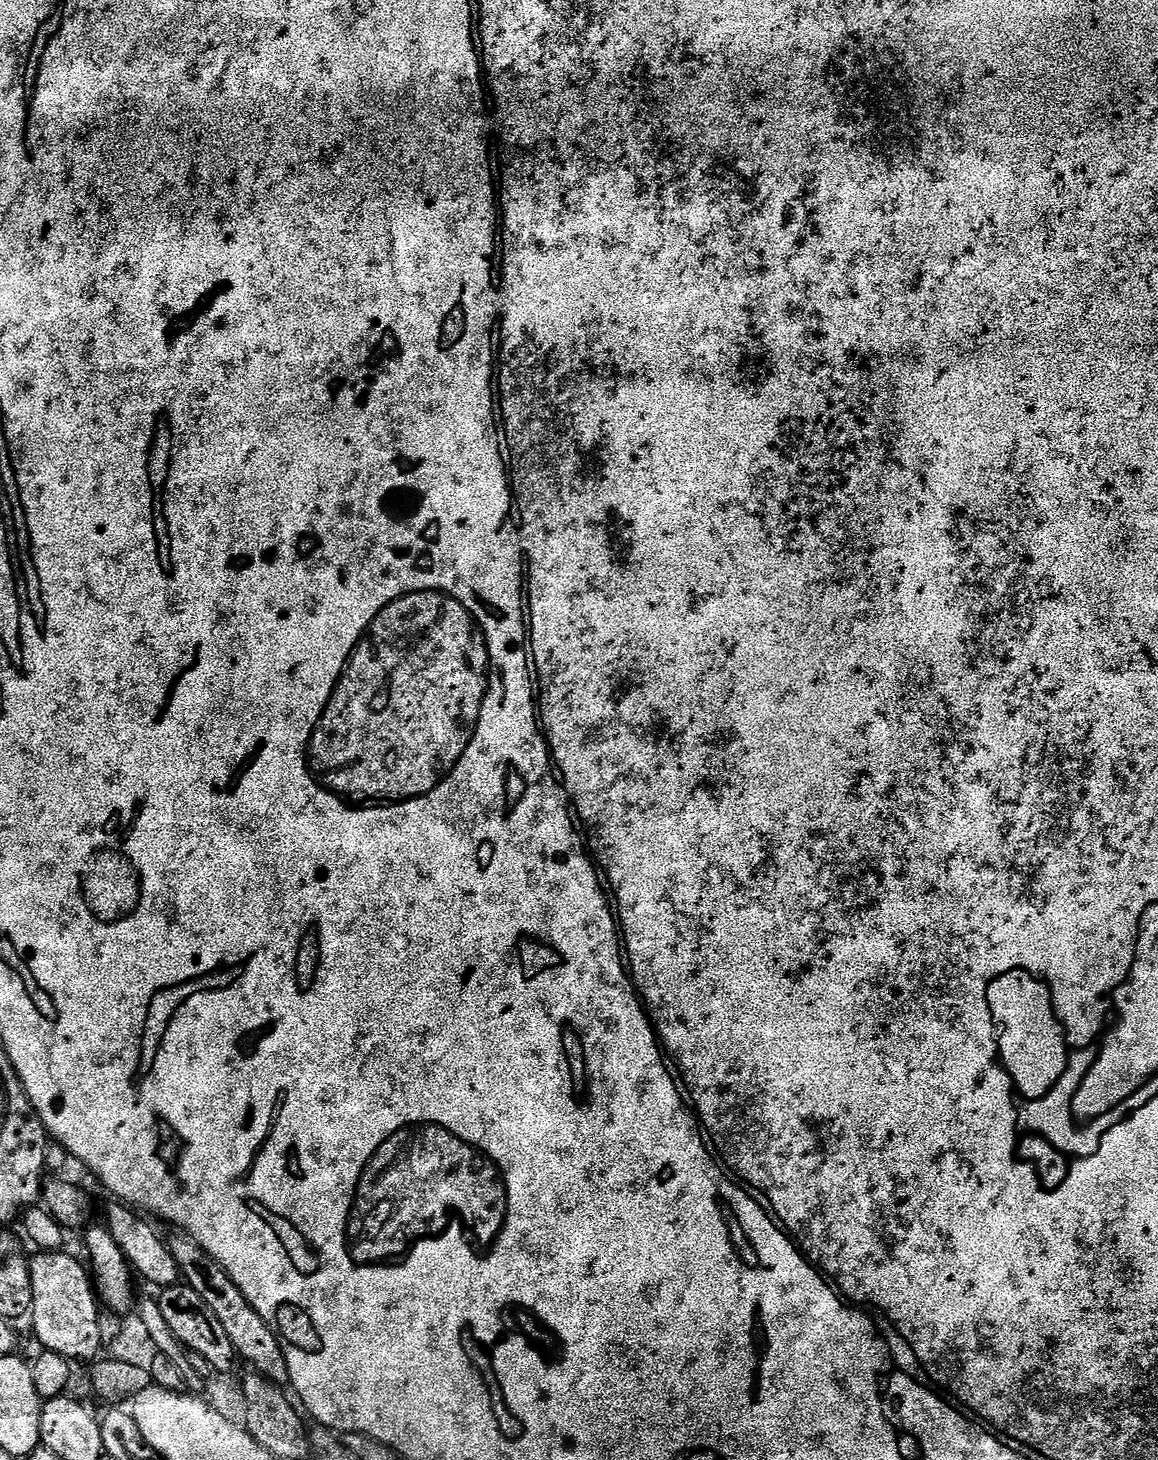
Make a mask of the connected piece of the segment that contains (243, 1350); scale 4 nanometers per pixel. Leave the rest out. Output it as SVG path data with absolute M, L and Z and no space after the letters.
M176 1234L176 1237L168 1240L168 1248L176 1256L180 1275L188 1287L193 1288L202 1297L202 1302L206 1302L210 1310L214 1310L214 1314L218 1314L218 1322L222 1322L226 1334L230 1334L230 1342L234 1342L239 1359L246 1360L250 1363L248 1365L270 1382L287 1385L290 1381L290 1370L280 1337L258 1314L258 1310L254 1310L254 1306L246 1302L242 1290L234 1286L234 1278L230 1278L223 1266L214 1258L210 1258L210 1254L190 1236Z

